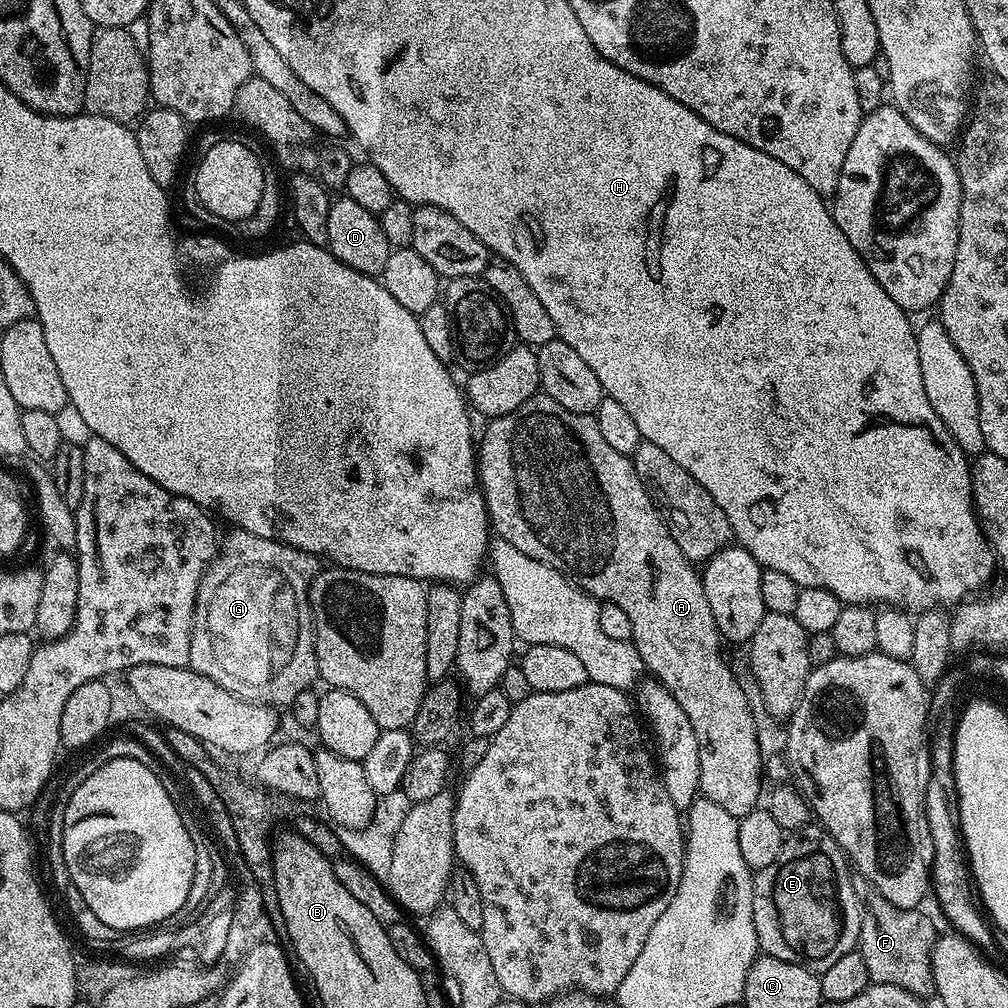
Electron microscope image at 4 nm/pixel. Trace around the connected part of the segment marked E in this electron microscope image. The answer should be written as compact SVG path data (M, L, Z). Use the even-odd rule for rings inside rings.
M812 827L785 835L778 858L755 873L752 917L756 943L763 955L819 974L857 947L861 911L844 851L823 827Z

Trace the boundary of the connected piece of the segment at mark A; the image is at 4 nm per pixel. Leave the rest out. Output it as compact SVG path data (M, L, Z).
M543 394L530 397L525 404L518 406L518 410L510 414L491 417L485 424L488 425L484 428L484 437L481 440L479 437L478 440L478 483L484 494L484 505L488 508L488 519L495 535L499 539L510 542L510 546L518 546L522 554L551 568L559 568L577 588L587 592L589 596L599 598L601 601L609 600L622 606L622 610L626 610L630 622L634 622L631 643L635 644L645 669L668 688L670 694L674 694L678 706L682 706L682 710L686 710L686 718L690 718L690 726L700 743L700 792L703 799L722 806L722 810L737 818L753 811L761 803L762 756L760 760L760 736L756 733L756 720L752 717L748 696L744 693L743 686L736 681L731 666L724 661L724 656L720 653L722 637L716 628L714 614L710 614L710 602L706 602L706 590L701 573L685 558L682 550L678 550L678 542L670 538L670 530L664 525L660 511L653 504L650 494L644 488L644 483L638 478L631 459L618 454L618 450L613 450L607 444L606 438L602 438L602 430L598 430L595 415L574 414L563 406L558 406L554 398Z

